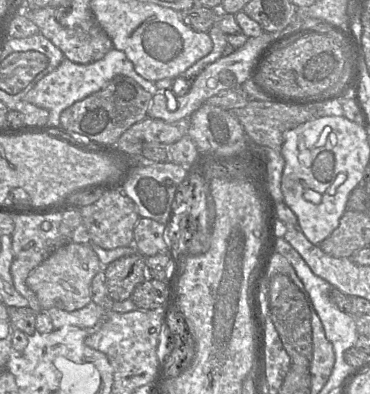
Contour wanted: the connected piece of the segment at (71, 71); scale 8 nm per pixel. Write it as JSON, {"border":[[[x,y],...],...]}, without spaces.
{"border":[[[113,47],[103,58],[88,64],[74,63],[64,58],[57,68],[37,82],[37,84],[23,97],[23,100],[47,109],[49,111],[48,125],[61,125],[61,113],[66,108],[101,90],[117,75],[131,77],[152,96],[158,91],[155,82],[149,81],[138,74],[126,54]]]}

